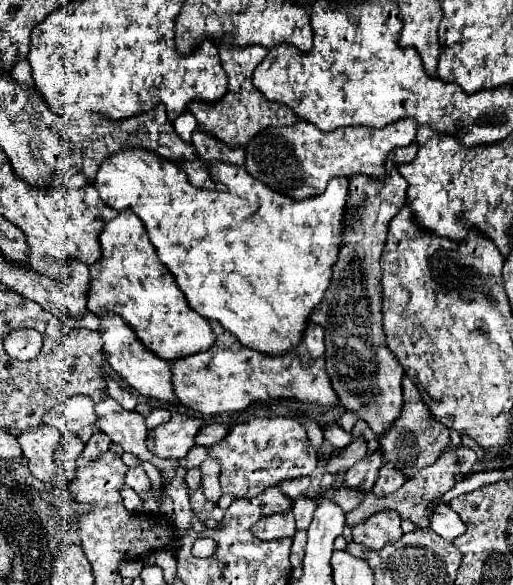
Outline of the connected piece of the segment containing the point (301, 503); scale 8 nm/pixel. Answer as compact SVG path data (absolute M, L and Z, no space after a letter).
M298 497L294 501L294 517L296 517L296 531L308 529L308 525L312 523L312 513L314 513L316 505L312 503L310 497Z

